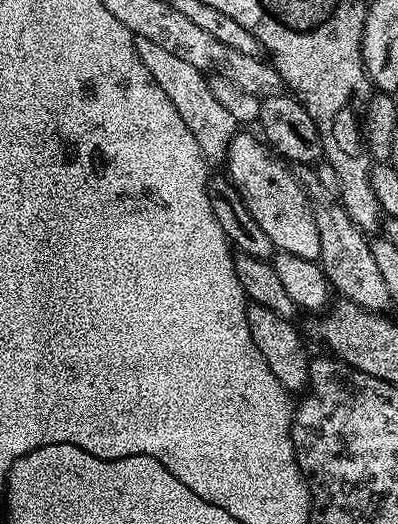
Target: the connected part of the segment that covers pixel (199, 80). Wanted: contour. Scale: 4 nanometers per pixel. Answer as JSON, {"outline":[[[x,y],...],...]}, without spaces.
{"outline":[[[136,37],[134,42],[144,67],[152,74],[152,78],[156,80],[163,92],[171,97],[171,104],[175,105],[175,110],[179,112],[179,116],[190,129],[192,136],[198,141],[206,161],[224,161],[228,155],[230,141],[237,133],[239,124],[211,93],[208,77],[204,71],[195,68],[193,64],[180,59],[179,56],[172,55],[167,48],[160,47],[153,40]]]}

